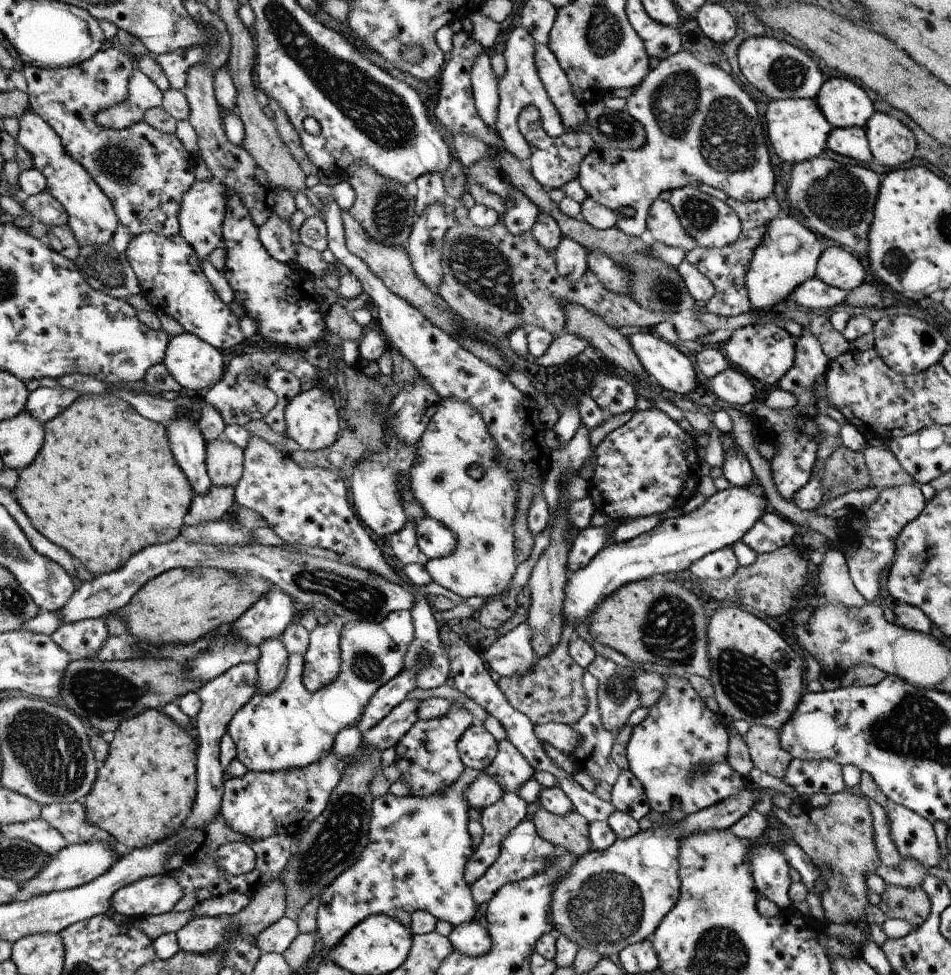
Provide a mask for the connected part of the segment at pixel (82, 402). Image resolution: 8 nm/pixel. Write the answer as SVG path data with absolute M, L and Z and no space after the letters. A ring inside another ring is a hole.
M88 393L87 395L81 394L80 398L72 402L72 405L66 410L63 410L56 418L43 425L46 431L43 448L40 449L39 456L35 458L30 466L18 471L18 482L13 491L15 499L24 508L24 512L31 519L32 526L40 531L40 534L63 547L74 558L78 558L90 572L101 575L116 572L124 564L128 564L131 556L138 554L147 546L168 544L182 532L180 530L182 528L182 518L188 512L188 506L190 506L190 500L192 500L193 486L190 486L191 482L186 480L185 471L176 462L175 455L172 454L171 439L168 438L168 430L163 424L144 418L134 406L130 406L130 403L122 400L122 398L114 395Z

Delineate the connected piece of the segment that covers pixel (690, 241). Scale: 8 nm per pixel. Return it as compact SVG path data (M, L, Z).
M658 197L652 202L646 224L654 240L666 246L682 246L686 253L698 248L696 240L688 236L688 232L682 228L676 212L668 201L663 201Z

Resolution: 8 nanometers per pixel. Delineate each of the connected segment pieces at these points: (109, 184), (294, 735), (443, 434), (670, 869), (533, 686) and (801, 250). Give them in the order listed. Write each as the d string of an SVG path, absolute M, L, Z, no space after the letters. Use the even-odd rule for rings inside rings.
M106 45L92 58L76 66L48 69L32 65L21 66L24 78L27 80L26 94L28 94L30 111L41 115L51 125L52 130L60 135L68 156L83 166L84 170L95 179L100 190L108 195L119 216L119 224L128 226L128 232L132 232L132 235L152 231L164 236L176 236L180 232L179 214L183 206L182 196L194 184L198 156L190 154L175 134L164 134L145 119L132 124L131 128L119 130L102 126L96 119L96 116L108 108L122 104L128 98L131 73L136 69L137 63L130 61L127 54Z
M399 610L386 614L376 622L350 621L340 630L340 646L342 662L340 674L334 682L316 692L309 691L303 683L304 655L291 654L287 660L286 676L278 690L270 694L256 693L234 717L231 718L230 734L237 748L237 759L254 772L282 772L282 770L304 768L312 762L318 762L326 756L330 748L334 748L336 734L346 726L355 726L363 714L372 696L381 686L398 676L404 668L404 654L414 640L413 618L410 611Z
M441 399L438 410L430 418L422 438L418 442L416 459L408 474L410 492L416 502L424 508L426 516L441 522L456 539L456 548L452 554L442 558L429 559L425 564L432 582L442 588L467 599L472 596L492 598L504 594L514 580L518 558L516 558L516 538L514 536L514 516L516 516L516 500L520 485L514 480L512 472L506 472L506 464L498 452L494 438L490 436L482 416L470 404L456 399ZM472 464L480 464L484 468L484 476L474 480L468 476Z
M743 789L736 796L730 796L714 806L687 815L672 828L655 826L650 830L641 830L636 836L617 838L608 848L596 849L579 856L574 866L568 870L568 874L554 884L550 902L552 924L554 924L552 932L568 936L572 942L578 944L578 948L588 948L592 952L598 952L602 959L609 958L612 954L620 954L631 944L650 939L664 916L672 910L679 899L681 882L678 874L678 854L682 838L708 830L729 829L754 809L754 804L760 800L762 793L767 793L772 798L778 792L771 789Z
M564 620L560 644L544 658L539 658L528 674L516 674L510 678L500 677L497 683L506 700L514 710L518 710L536 725L558 723L572 726L576 724L588 710L588 698L582 686L585 670L578 666L568 652L570 638L574 637L575 628Z
M782 213L767 226L764 240L754 250L745 278L751 308L762 314L766 309L772 311L780 302L789 301L789 296L800 284L816 277L818 259L827 245L819 235L808 230L800 218Z

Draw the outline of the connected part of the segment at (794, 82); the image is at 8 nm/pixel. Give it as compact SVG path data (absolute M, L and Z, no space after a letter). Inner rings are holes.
M750 38L738 50L738 64L746 80L764 92L771 101L778 99L815 99L820 87L824 84L824 76L814 60L790 46L784 40L776 38Z

